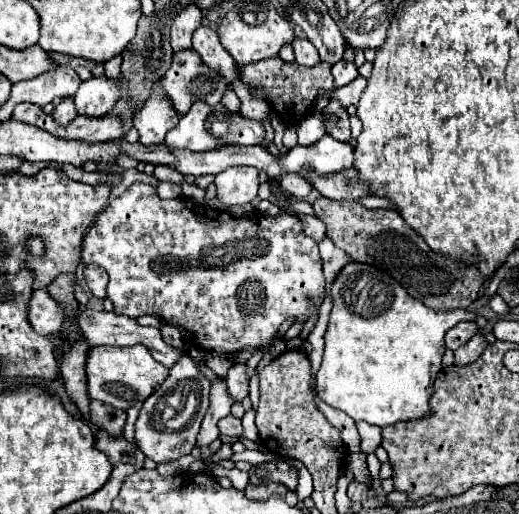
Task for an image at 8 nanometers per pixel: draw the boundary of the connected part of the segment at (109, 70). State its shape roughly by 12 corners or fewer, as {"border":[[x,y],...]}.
{"border":[[122,56],[110,58],[104,64],[108,78],[120,78]]}

